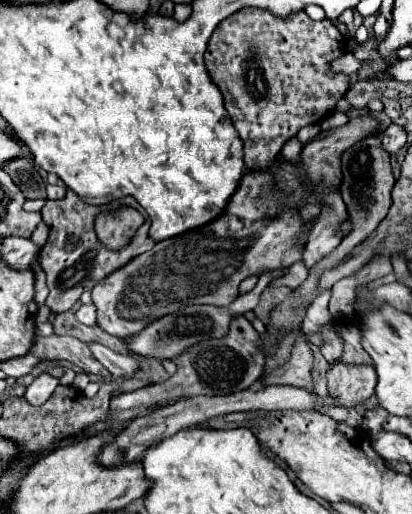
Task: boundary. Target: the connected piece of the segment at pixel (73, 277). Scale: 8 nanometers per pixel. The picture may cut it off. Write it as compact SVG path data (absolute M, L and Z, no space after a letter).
M68 190L62 200L46 200L46 204L42 208L44 224L48 224L50 236L48 236L48 242L42 250L40 262L44 262L42 266L44 266L44 274L46 274L46 284L48 284L48 290L50 290L50 294L46 298L46 306L52 312L70 310L78 302L78 298L84 290L92 290L110 272L118 270L120 266L130 262L134 256L150 250L156 244L148 236L148 224L144 224L136 232L136 236L132 238L132 244L128 248L124 248L124 258L120 256L120 252L106 250L96 240L96 234L94 234L94 216L100 210L102 210L100 206L86 204L72 190Z

